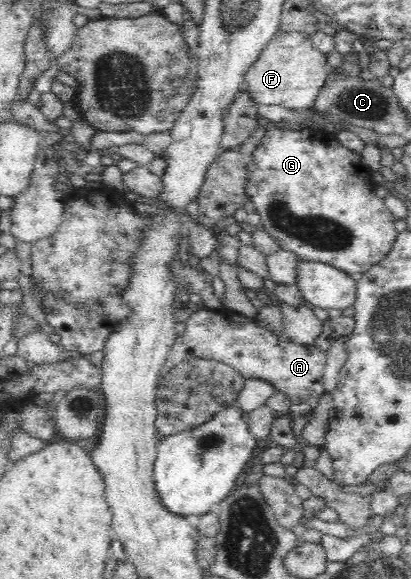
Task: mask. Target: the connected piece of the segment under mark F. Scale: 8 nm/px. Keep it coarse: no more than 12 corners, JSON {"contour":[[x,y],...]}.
{"contour":[[279,31],[245,75],[257,105],[313,111],[328,59]]}

